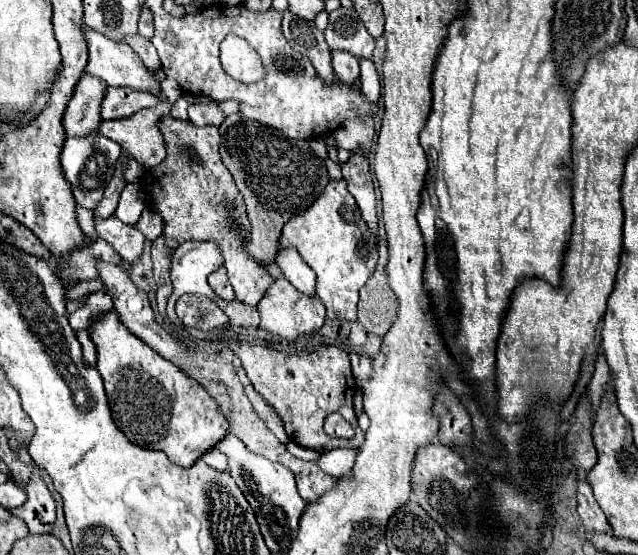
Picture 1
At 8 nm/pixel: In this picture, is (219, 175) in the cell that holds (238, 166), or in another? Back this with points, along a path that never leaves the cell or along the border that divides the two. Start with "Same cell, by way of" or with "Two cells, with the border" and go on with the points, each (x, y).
Two cells, with the border (218, 127), (219, 134), (221, 135), (221, 143), (219, 144), (221, 160), (231, 173), (239, 192), (242, 194), (250, 221)

